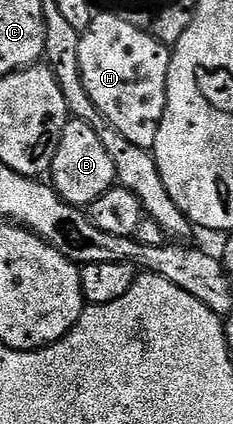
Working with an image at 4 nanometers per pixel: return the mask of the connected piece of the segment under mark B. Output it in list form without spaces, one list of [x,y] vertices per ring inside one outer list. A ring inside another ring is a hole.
[[[75,119],[66,123],[62,139],[58,143],[58,151],[54,151],[50,184],[66,203],[77,207],[91,207],[99,197],[106,195],[106,191],[117,184],[114,159],[110,159],[110,151],[102,147],[102,139],[98,139],[98,131],[94,131],[90,123]]]

